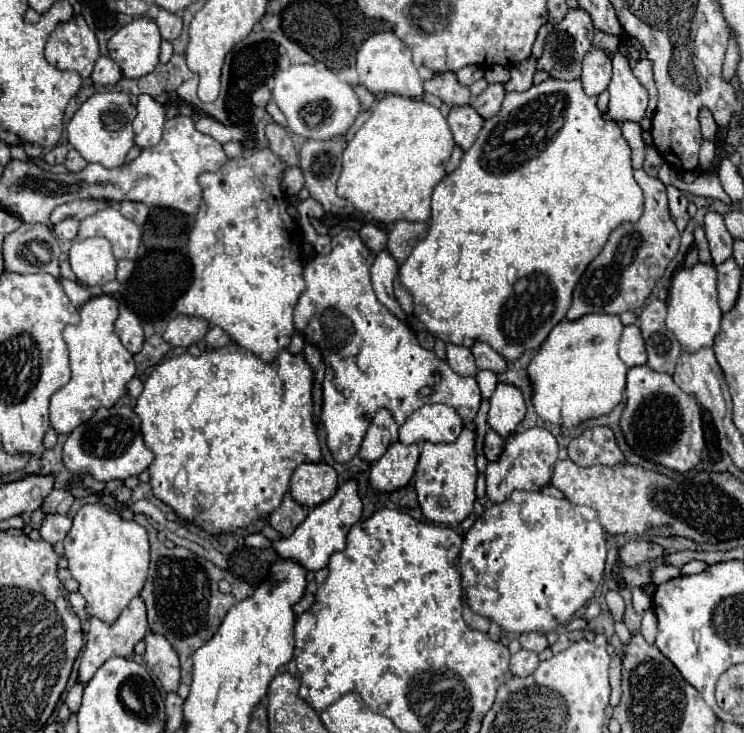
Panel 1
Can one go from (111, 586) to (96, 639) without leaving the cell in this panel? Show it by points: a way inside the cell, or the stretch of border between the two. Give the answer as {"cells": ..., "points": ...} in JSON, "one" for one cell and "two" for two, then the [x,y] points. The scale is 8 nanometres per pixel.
{"cells":"two","points":[[89,619],[96,617],[103,621],[103,623],[114,625],[123,609],[135,597],[140,596]]}

